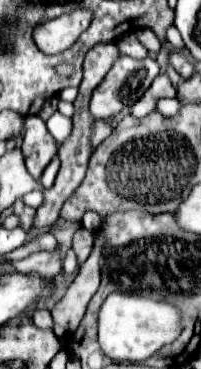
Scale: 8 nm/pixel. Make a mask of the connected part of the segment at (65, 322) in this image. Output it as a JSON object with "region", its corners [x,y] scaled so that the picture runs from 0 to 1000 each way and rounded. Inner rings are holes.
{"region":[[[493,623],[453,694],[403,715],[403,732],[373,748],[373,759],[353,764],[323,808],[254,840],[254,856],[274,867],[264,900],[294,916],[333,911],[343,900],[363,900],[363,889],[383,889],[383,878],[423,856],[423,840],[433,840],[453,802],[493,780],[493,759],[502,759],[493,705],[502,705],[502,678],[522,672],[522,661],[532,661],[522,629]]]}

